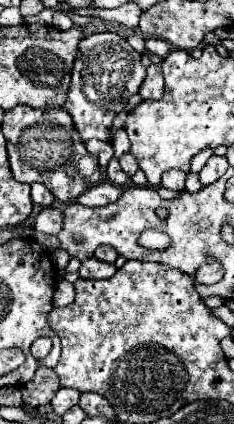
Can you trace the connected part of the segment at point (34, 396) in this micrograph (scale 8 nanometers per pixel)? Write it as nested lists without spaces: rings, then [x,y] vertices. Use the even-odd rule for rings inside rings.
[[[40,366],[34,374],[34,378],[30,382],[26,382],[24,386],[20,386],[22,398],[24,398],[24,406],[28,408],[40,408],[50,404],[54,392],[58,392],[60,384],[58,384],[58,376],[54,376],[54,370]]]

